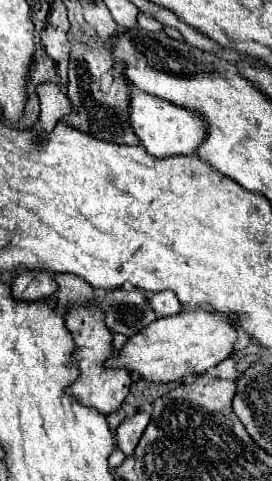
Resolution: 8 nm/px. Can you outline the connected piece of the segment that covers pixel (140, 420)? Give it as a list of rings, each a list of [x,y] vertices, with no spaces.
[[[142,411],[142,413],[134,413],[130,419],[122,421],[120,427],[116,429],[116,433],[114,433],[116,447],[118,447],[126,457],[134,455],[134,449],[136,449],[140,437],[142,437],[142,433],[144,433],[148,421],[150,421],[148,413]]]

